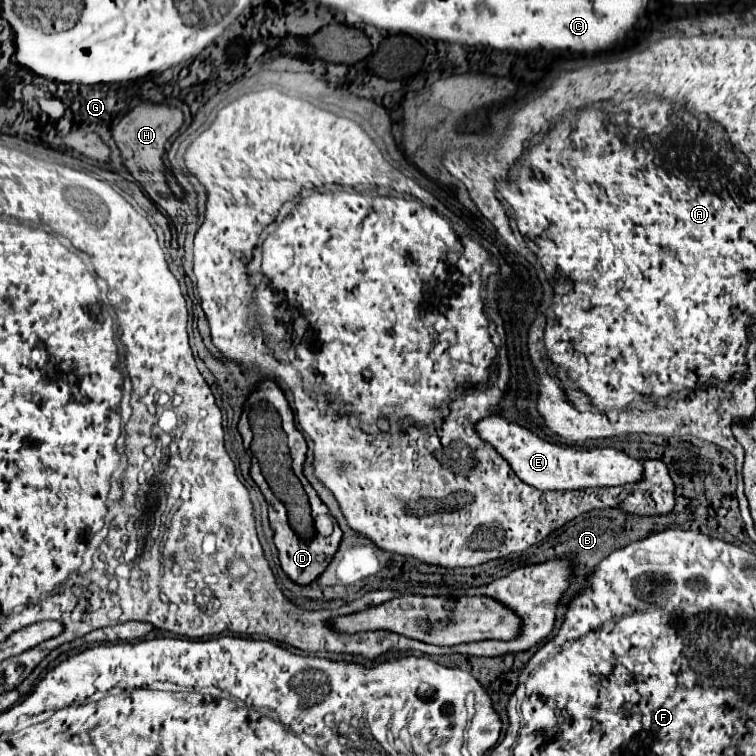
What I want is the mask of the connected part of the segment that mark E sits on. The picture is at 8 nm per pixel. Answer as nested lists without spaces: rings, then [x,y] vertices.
[[[498,416],[482,418],[476,424],[476,434],[488,442],[516,472],[520,480],[538,490],[582,490],[582,488],[602,488],[602,486],[624,486],[644,480],[644,466],[630,458],[628,454],[614,448],[592,448],[592,450],[574,450],[562,448],[550,442],[540,440],[536,434],[526,428],[508,422]]]

